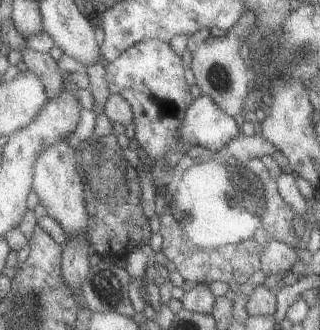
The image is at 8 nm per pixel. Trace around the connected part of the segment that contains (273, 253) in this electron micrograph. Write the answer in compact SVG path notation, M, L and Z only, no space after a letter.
M276 240L267 242L260 254L263 273L266 276L272 274L279 276L288 273L295 262L301 261L298 252L297 248L292 248L283 242Z

